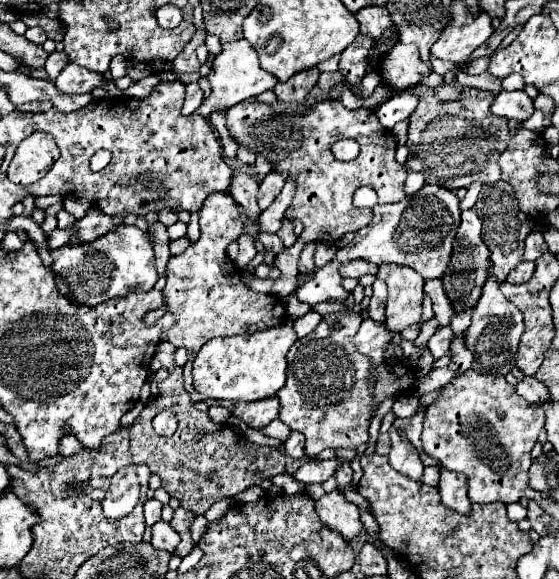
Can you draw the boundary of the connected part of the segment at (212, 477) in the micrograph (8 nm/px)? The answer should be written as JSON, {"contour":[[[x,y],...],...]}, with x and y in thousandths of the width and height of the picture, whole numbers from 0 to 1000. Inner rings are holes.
{"contour":[[[284,591],[284,601],[281,601],[277,615],[302,639],[302,653],[292,663],[284,663],[284,684],[274,691],[277,701],[259,701],[256,712],[249,715],[249,722],[234,732],[234,739],[231,739],[231,746],[234,746],[234,784],[238,784],[242,801],[267,805],[267,812],[288,826],[288,839],[302,850],[302,857],[317,860],[324,867],[324,874],[338,877],[342,884],[349,884],[356,891],[356,888],[367,888],[377,877],[377,870],[385,870],[385,867],[392,867],[399,860],[417,860],[424,850],[431,850],[431,846],[438,846],[438,843],[445,843],[453,836],[467,836],[478,826],[506,819],[510,815],[510,788],[488,770],[456,770],[456,767],[449,767],[435,750],[417,746],[417,739],[410,732],[385,732],[385,729],[377,729],[370,712],[352,708],[338,694],[338,684],[335,684],[335,677],[327,670],[327,646],[324,646],[327,639],[309,629],[309,608],[313,608],[313,598],[306,598],[299,591]],[[324,694],[338,694],[338,698],[324,698]],[[309,698],[324,698],[324,701],[309,705],[309,712],[313,712],[313,718],[320,725],[320,739],[317,739],[317,746],[309,753],[284,756],[284,750],[270,739],[270,725],[288,708],[295,708],[295,705],[284,705],[284,701],[309,701]]]}

